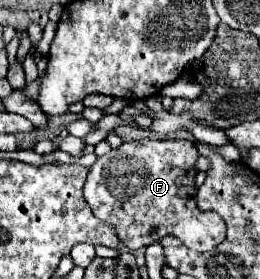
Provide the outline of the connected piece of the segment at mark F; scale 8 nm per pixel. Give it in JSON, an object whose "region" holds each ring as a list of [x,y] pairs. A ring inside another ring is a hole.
{"region":[[[186,139],[122,143],[118,149],[98,157],[90,167],[84,197],[94,215],[110,225],[128,249],[148,247],[166,235],[174,235],[194,251],[212,251],[224,241],[226,223],[216,213],[196,207],[194,177],[198,173],[198,157],[198,149]]]}

